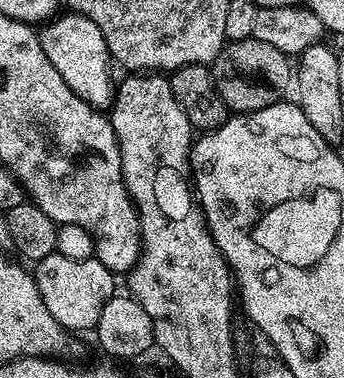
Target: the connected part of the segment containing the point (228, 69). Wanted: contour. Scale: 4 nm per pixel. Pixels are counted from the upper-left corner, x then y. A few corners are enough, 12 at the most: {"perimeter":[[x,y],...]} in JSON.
{"perimeter":[[252,36],[212,62],[231,114],[287,96],[292,61]]}

